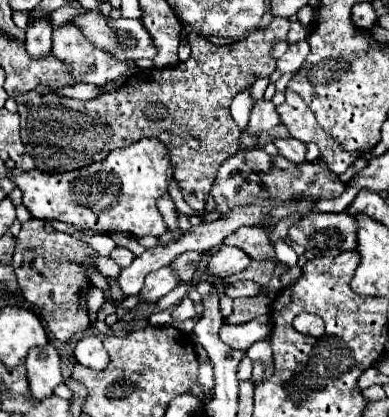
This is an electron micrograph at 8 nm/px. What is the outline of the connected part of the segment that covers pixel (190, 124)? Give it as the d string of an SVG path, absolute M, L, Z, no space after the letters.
M281 17L273 19L273 25L257 29L231 45L213 45L197 33L189 33L191 57L185 63L139 71L115 93L91 101L61 97L55 89L45 87L23 93L17 97L23 143L39 169L63 173L101 161L113 149L127 147L141 137L157 137L169 147L171 157L177 157L173 173L185 201L197 213L203 213L221 161L239 151L241 129L235 125L229 105L253 81L275 71L271 49L275 41L285 41L287 33L289 21Z

